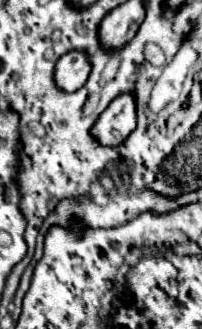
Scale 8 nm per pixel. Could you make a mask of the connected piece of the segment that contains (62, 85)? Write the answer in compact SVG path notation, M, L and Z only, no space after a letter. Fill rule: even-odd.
M69 51L55 63L53 79L61 91L73 93L85 85L89 73L91 65L87 61L87 55L79 51Z

